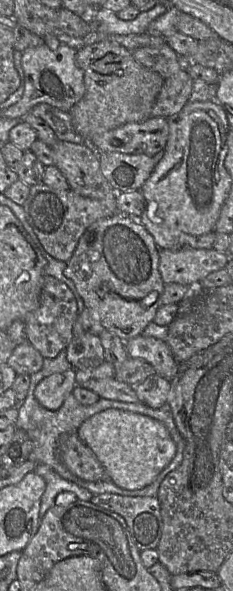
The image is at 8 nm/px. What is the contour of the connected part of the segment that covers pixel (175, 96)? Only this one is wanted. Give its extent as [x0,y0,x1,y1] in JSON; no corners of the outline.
[132,42,194,118]

